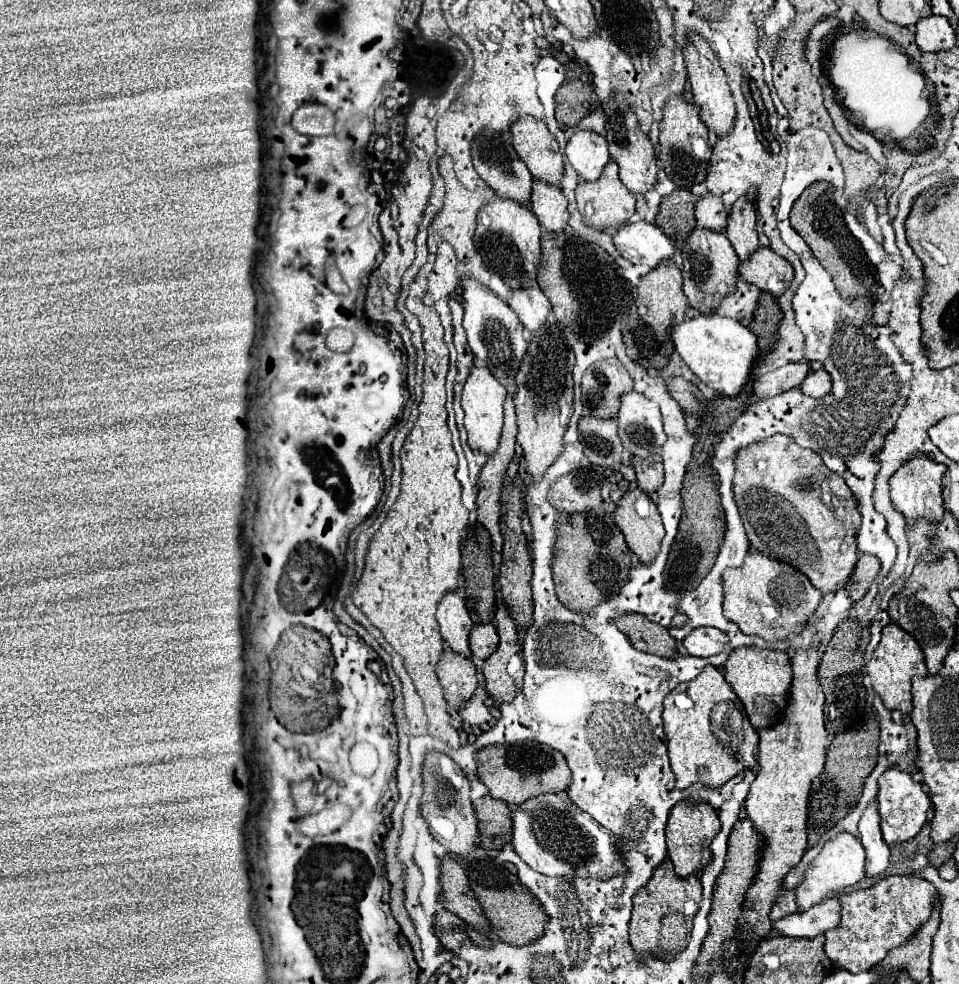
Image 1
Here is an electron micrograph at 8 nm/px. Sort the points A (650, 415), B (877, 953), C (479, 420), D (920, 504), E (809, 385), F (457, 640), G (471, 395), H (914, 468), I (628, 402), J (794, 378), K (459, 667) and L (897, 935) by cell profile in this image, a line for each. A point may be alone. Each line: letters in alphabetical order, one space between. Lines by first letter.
A I
B L
C G
D H
E
F
J
K

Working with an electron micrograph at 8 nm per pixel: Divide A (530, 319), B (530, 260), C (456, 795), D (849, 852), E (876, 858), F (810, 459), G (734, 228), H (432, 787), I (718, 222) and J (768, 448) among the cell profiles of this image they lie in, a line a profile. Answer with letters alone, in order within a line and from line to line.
A
B
C H
D
E
F J
G
I

